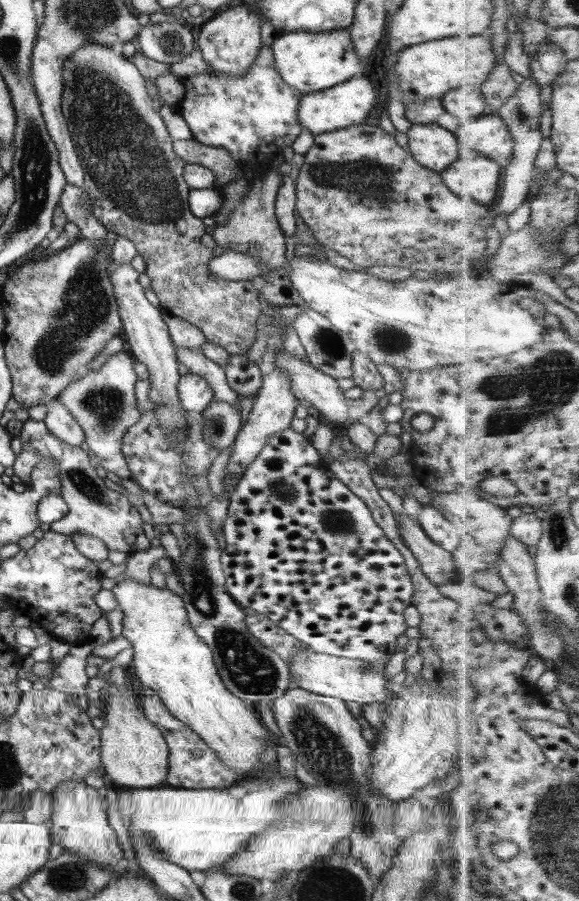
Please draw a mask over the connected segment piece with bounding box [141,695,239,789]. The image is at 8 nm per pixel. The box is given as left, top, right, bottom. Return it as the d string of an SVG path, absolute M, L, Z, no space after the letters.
M144 695L141 701L144 716L157 725L169 746L165 786L185 789L228 788L239 780L239 774L225 765L218 753L215 753L190 727L168 712L158 695Z

